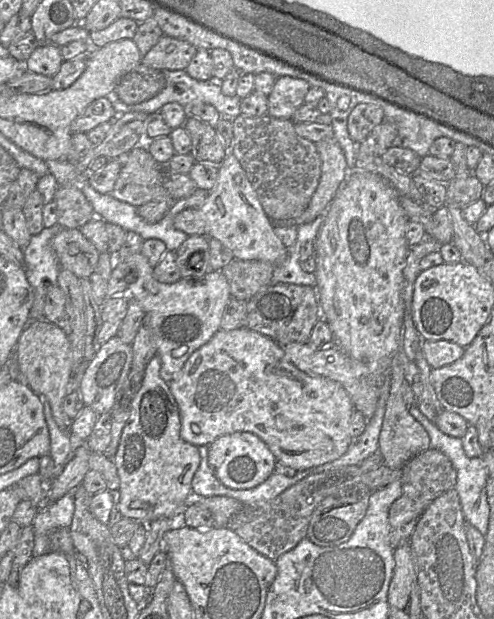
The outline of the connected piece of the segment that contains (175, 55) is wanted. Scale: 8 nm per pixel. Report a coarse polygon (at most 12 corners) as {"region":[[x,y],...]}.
{"region":[[161,35],[140,62],[184,70],[197,48]]}

